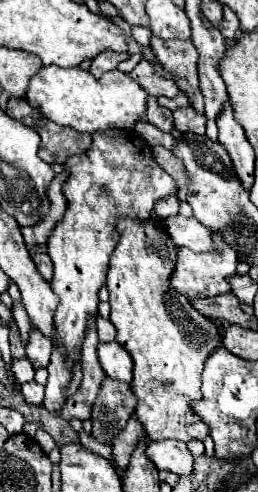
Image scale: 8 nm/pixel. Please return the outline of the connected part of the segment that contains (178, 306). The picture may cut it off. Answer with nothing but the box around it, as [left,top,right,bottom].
[108,217,222,443]

